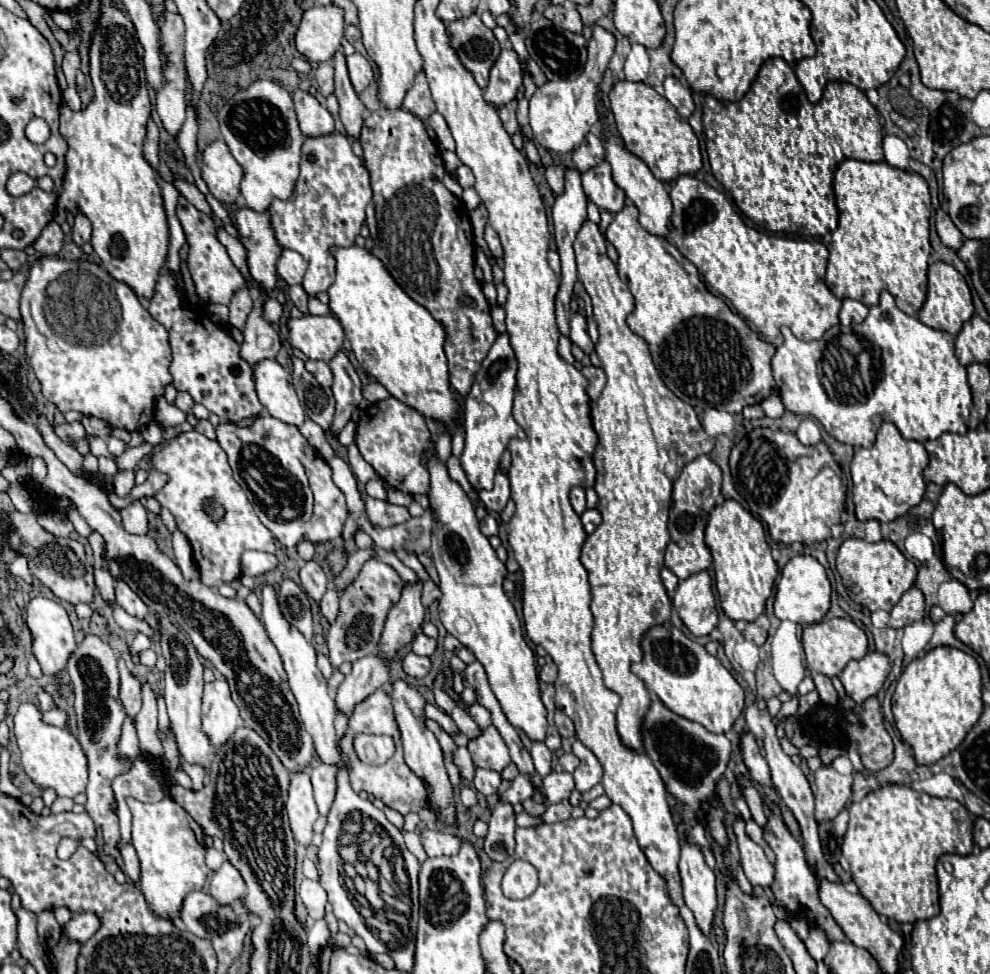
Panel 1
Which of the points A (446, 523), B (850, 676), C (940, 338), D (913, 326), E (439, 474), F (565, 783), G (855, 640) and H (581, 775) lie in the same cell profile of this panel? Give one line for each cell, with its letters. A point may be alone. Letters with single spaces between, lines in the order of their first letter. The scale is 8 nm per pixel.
A E
B
C D
F
G
H

